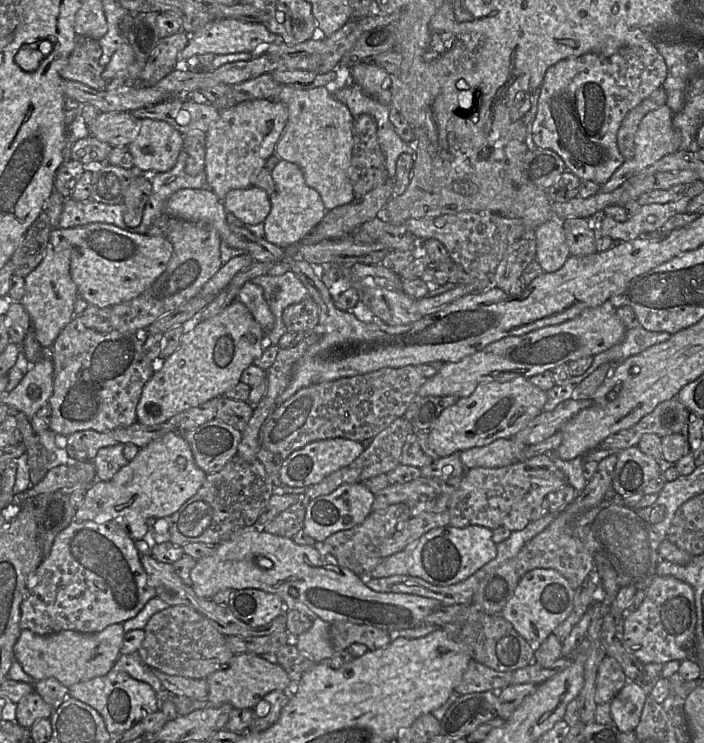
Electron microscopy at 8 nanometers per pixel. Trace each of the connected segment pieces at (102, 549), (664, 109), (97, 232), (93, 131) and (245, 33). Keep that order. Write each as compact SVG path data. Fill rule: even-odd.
M116 521L71 522L56 535L50 553L28 580L26 594L20 605L21 630L28 629L39 635L50 635L61 630L98 633L111 624L133 618L151 598L156 597L155 589L147 583L140 556L135 540Z
M664 104L641 120L634 138L636 172L679 150L681 135L673 127L672 117L671 109Z
M107 223L52 229L49 243L56 250L70 250L70 274L77 294L98 308L121 304L143 293L166 270L173 252L164 237L131 233Z
M100 112L88 126L88 130L91 136L115 148L128 146L138 127L139 119L131 112Z
M214 19L191 33L181 58L212 53L214 55L241 52L257 53L265 45L279 40L262 23L243 22L236 19Z

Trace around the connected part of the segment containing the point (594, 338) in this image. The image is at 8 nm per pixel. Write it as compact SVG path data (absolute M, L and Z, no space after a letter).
M609 299L602 305L583 310L575 318L557 325L545 326L520 336L507 336L458 362L446 362L441 369L420 387L418 395L467 397L481 383L505 382L518 377L550 371L562 364L585 356L595 356L621 342L627 328Z

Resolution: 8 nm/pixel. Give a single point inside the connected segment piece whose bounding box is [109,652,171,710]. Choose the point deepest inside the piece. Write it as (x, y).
(131, 664)

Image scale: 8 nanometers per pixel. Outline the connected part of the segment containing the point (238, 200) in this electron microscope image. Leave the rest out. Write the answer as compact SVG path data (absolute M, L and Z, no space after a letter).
M254 185L229 191L222 203L227 212L246 224L254 225L264 222L271 208L269 195Z

